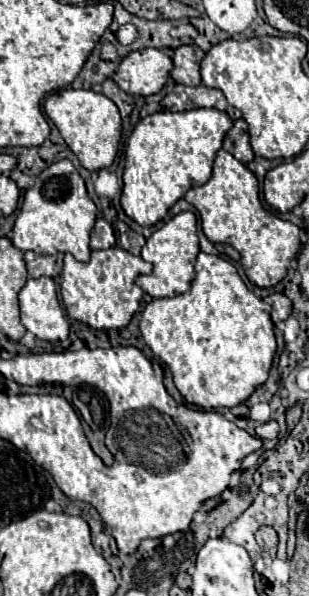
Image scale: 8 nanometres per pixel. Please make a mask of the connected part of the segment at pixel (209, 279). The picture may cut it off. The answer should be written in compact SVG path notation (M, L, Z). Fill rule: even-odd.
M200 253L196 259L196 279L192 281L190 291L172 299L150 301L140 319L140 333L154 355L158 355L170 367L174 385L188 403L202 409L236 407L268 379L268 371L276 353L274 323L270 313L272 307L246 287L232 263L218 255Z

